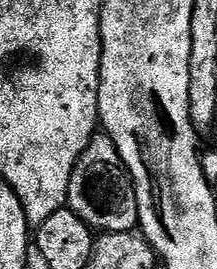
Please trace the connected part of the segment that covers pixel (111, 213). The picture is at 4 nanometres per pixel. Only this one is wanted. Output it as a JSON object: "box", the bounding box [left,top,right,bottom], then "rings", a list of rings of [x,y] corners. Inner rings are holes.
{"box":[69,134,138,233],"rings":[[[94,134],[87,150],[81,152],[71,174],[69,203],[75,215],[98,233],[132,232],[138,227],[137,195],[133,179],[110,136]]]}

